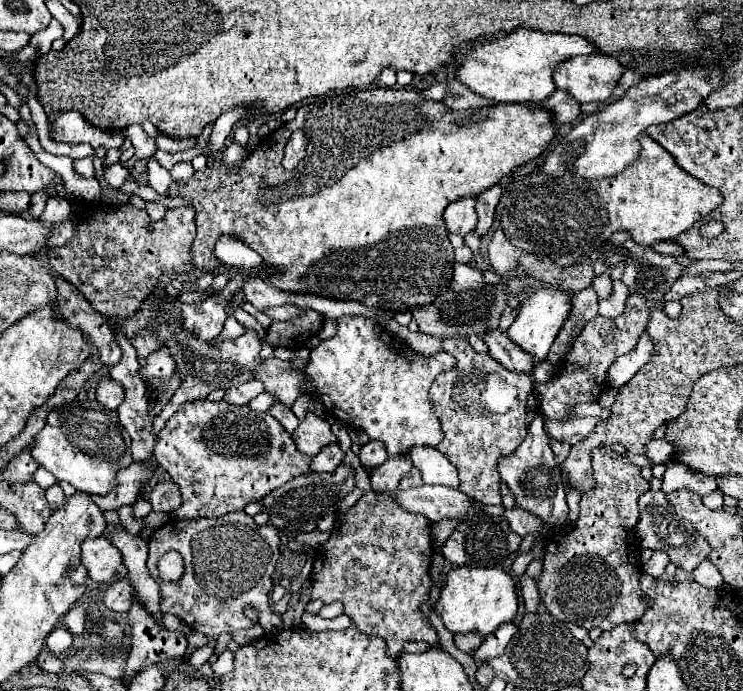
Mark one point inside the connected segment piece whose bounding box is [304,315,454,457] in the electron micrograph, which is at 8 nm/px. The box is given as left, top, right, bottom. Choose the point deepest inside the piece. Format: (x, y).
(359, 376)

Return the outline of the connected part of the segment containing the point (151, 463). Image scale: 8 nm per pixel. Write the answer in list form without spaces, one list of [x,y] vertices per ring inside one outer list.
[[[154,459],[132,461],[126,469],[120,469],[116,473],[118,485],[114,487],[114,491],[110,491],[106,495],[92,495],[92,501],[102,511],[120,509],[124,505],[134,505],[138,495],[142,493],[142,487],[152,479],[156,467],[158,467],[158,463]]]

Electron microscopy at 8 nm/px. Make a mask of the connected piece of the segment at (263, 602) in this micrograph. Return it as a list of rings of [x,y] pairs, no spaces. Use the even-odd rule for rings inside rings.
[[[244,511],[226,513],[214,519],[168,521],[150,535],[150,573],[158,571],[156,563],[166,551],[180,551],[186,571],[178,583],[158,581],[161,593],[160,608],[180,618],[192,631],[204,633],[210,641],[220,633],[234,633],[252,627],[244,615],[246,607],[258,611],[258,623],[266,631],[282,631],[282,617],[270,609],[274,565],[280,557],[280,529],[274,525],[256,525]]]

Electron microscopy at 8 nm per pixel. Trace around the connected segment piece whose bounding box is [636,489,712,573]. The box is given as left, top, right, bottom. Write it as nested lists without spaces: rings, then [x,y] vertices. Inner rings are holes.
[[[650,489],[640,496],[638,505],[640,521],[636,523],[636,537],[640,539],[642,547],[666,551],[670,561],[688,573],[692,573],[704,559],[708,559],[708,555],[712,553],[710,543],[694,529],[692,523],[678,519],[678,515],[674,517],[674,510],[664,497],[664,492]]]

